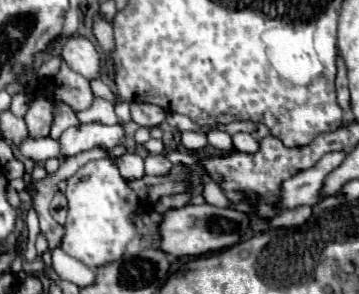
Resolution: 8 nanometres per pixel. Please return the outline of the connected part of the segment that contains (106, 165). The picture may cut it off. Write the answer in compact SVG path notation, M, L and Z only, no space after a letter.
M112 159L88 161L82 165L66 183L66 199L68 199L68 219L64 223L64 237L60 249L70 257L76 257L86 267L96 271L98 267L120 259L126 251L126 245L138 237L138 229L132 221L132 215L140 215L152 199L154 203L166 195L178 195L190 191L188 165L176 163L166 175L158 177L140 177L140 179L124 179Z

